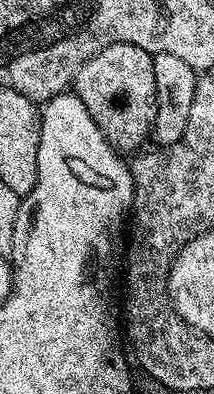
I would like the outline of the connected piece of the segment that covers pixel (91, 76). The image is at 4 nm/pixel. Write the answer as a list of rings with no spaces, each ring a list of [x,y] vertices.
[[[113,43],[90,57],[77,71],[73,91],[93,115],[93,123],[120,154],[142,150],[151,137],[157,115],[157,79],[153,79],[153,56],[129,43]]]

